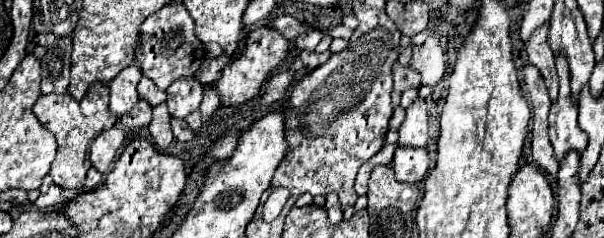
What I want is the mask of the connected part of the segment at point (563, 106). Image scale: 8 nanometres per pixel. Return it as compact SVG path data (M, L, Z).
M557 55L557 73L559 73L559 99L557 99L557 113L555 125L549 127L549 139L555 149L555 159L561 161L569 151L583 153L587 147L587 135L577 125L577 107L571 103L571 89L569 89L569 67L565 65L565 57Z

